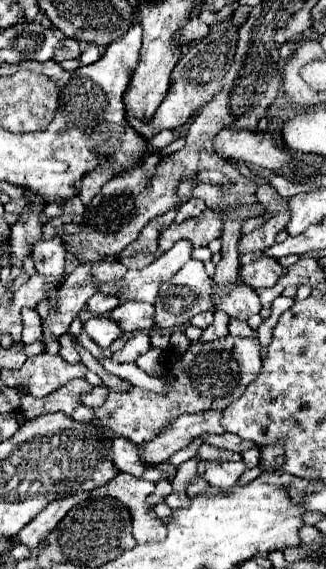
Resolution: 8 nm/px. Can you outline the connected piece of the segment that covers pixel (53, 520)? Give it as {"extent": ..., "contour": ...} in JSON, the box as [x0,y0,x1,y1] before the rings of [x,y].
{"extent":[17,493,89,549],"contour":[[[79,493],[75,497],[65,497],[65,499],[57,499],[53,503],[49,503],[29,525],[25,525],[21,529],[21,533],[17,535],[17,539],[27,545],[29,549],[35,549],[41,541],[47,539],[47,535],[55,529],[55,525],[65,517],[65,513],[77,505],[79,501],[85,501],[89,497],[89,493]]]}

